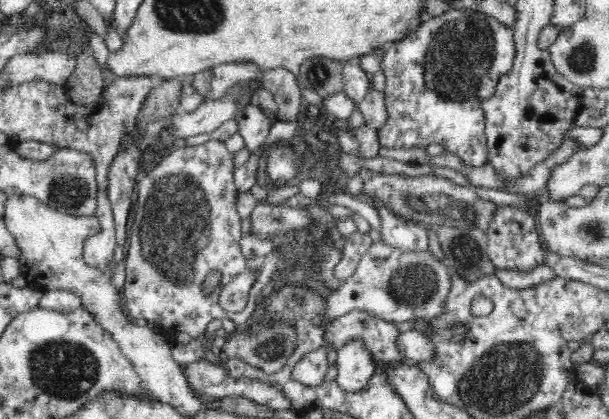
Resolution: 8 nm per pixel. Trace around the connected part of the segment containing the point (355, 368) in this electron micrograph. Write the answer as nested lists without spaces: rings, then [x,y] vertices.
[[[349,336],[336,348],[335,358],[335,384],[345,394],[353,395],[360,391],[371,375],[380,370],[380,363],[361,336]]]

